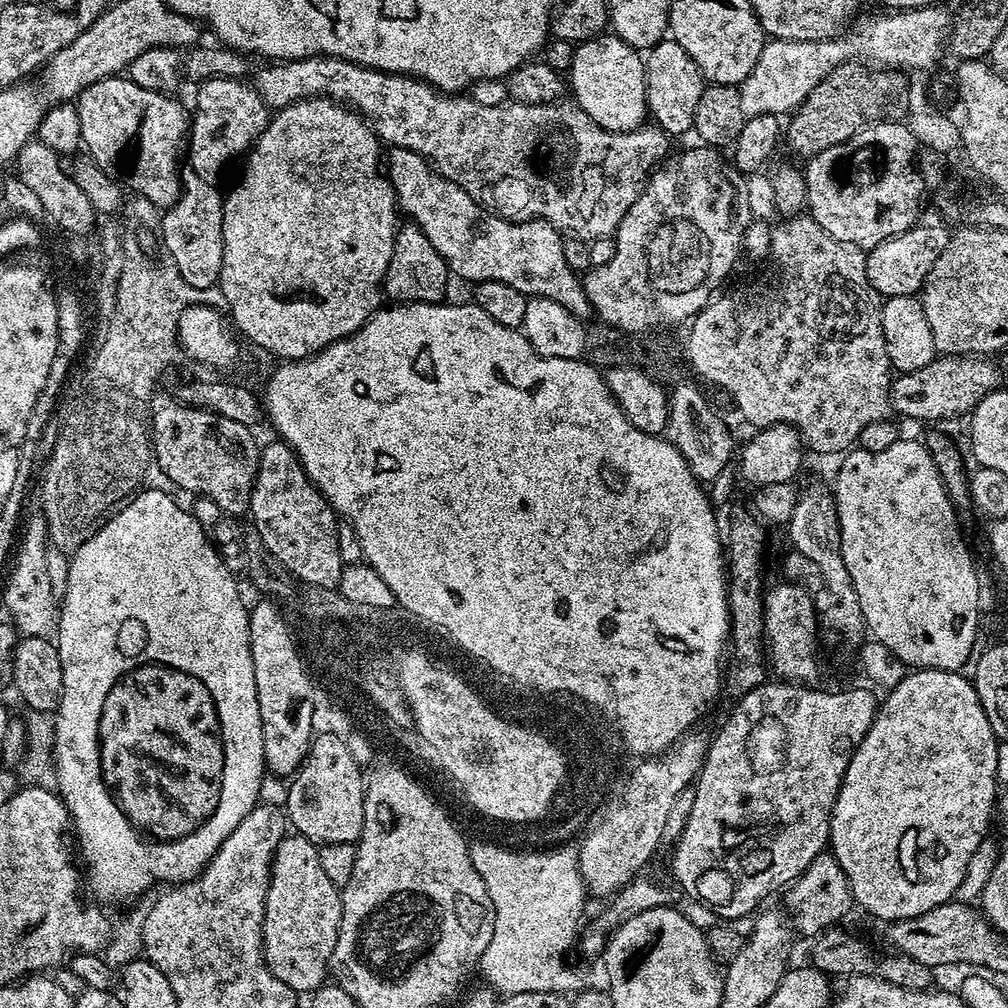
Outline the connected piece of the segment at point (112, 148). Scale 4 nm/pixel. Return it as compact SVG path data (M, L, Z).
M119 75L94 82L94 86L80 93L74 104L77 116L75 119L80 126L80 139L83 147L88 147L87 155L112 180L122 181L129 193L132 191L137 197L149 199L159 210L167 210L180 197L180 160L182 164L190 137L189 109L184 109L174 99L176 98L173 95L146 90Z

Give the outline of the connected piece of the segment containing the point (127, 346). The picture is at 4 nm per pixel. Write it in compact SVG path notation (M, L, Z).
M132 245L125 254L125 266L122 269L121 282L117 290L117 308L114 310L113 320L107 328L103 329L104 341L100 344L100 349L92 356L92 361L88 364L88 369L84 372L84 378L79 381L78 386L84 390L84 400L80 400L80 408L72 412L72 420L62 420L59 425L60 433L56 436L56 445L52 448L52 457L48 460L48 469L44 472L44 509L42 515L44 521L48 523L48 538L53 549L65 554L77 552L94 534L116 513L124 509L124 505L129 504L140 492L149 492L157 488L159 492L171 493L174 485L166 474L162 474L162 466L158 466L156 461L156 451L152 449L152 433L150 431L150 401L154 395L156 380L168 369L173 362L181 360L182 349L179 345L180 318L183 313L191 307L204 307L222 310L227 307L225 295L219 285L207 287L206 290L199 290L196 286L191 286L186 282L172 263L165 266L158 266L140 247Z

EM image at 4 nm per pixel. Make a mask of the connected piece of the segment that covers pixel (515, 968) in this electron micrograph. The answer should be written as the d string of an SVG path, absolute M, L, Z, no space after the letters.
M495 842L473 843L471 850L474 870L486 882L494 910L494 934L478 965L489 980L485 981L497 993L509 996L523 992L575 993L581 987L580 976L568 965L567 956L578 940L586 897L577 849L513 850Z

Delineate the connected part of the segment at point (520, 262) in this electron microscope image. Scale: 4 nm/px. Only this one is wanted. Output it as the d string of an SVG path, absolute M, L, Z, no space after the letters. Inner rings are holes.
M392 148L389 153L386 156L386 175L392 183L399 211L403 215L405 212L408 215L405 217L418 225L426 238L430 238L430 246L434 246L434 250L438 250L438 254L448 263L448 271L453 277L461 276L464 280L472 280L471 282L506 282L506 286L522 290L522 294L529 298L541 296L550 298L550 302L558 302L558 306L570 310L570 314L574 314L582 322L587 321L591 312L593 315L594 306L586 298L581 277L572 272L570 266L566 266L565 237L553 224L547 224L545 220L503 220L501 216L494 216L482 205L476 204L474 198L470 198L470 194L462 190L462 186L447 180L418 154L405 148Z

